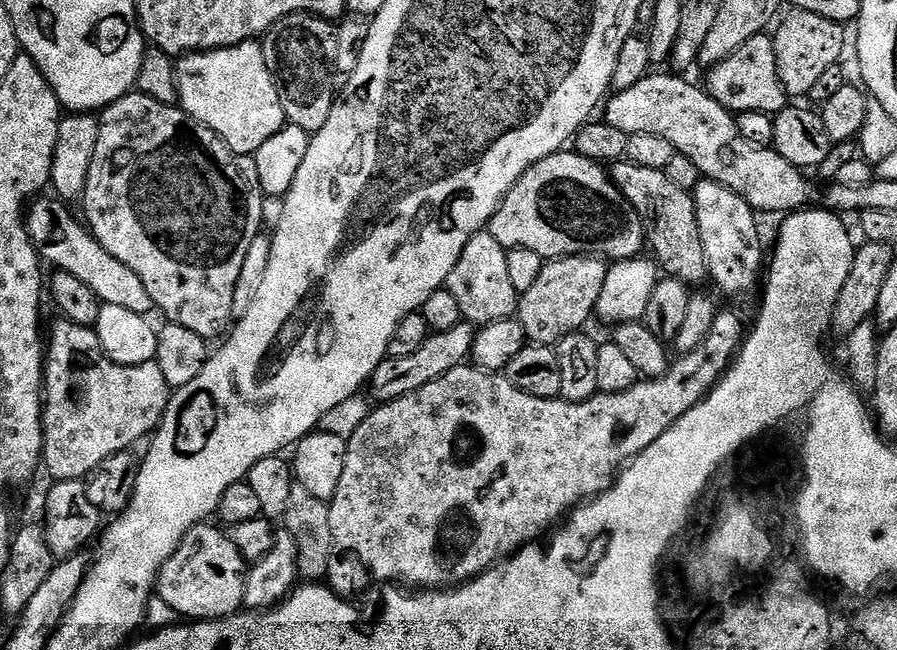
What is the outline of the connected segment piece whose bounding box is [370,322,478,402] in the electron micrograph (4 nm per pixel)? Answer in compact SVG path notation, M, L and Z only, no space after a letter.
M462 322L458 326L454 326L454 330L432 333L426 346L420 347L415 354L409 354L406 358L388 356L377 366L372 375L370 381L371 399L376 402L397 400L414 390L422 390L422 386L442 378L442 374L450 374L450 370L467 365L474 350L477 331L477 325Z

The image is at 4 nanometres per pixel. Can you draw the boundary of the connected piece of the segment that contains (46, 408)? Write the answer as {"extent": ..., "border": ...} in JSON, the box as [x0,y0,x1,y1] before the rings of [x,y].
{"extent":[42,318,170,481],"border":[[[60,318],[52,328],[52,344],[46,348],[44,385],[42,387],[42,419],[44,421],[43,467],[48,468],[53,481],[84,480],[106,458],[131,449],[138,438],[155,433],[160,419],[168,408],[170,389],[165,375],[156,365],[139,364],[122,366],[115,364],[102,350],[95,327],[78,326]]]}

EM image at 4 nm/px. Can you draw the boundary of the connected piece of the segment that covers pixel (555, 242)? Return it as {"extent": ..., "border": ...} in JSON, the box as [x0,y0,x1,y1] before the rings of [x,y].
{"extent":[490,150,646,262],"border":[[[561,150],[552,156],[542,158],[506,194],[498,206],[490,225],[494,238],[506,249],[521,248],[534,250],[545,262],[560,260],[563,256],[598,256],[608,262],[635,260],[646,248],[644,219],[634,210],[634,206],[622,194],[605,165],[596,164],[590,158],[580,156],[574,150]]]}

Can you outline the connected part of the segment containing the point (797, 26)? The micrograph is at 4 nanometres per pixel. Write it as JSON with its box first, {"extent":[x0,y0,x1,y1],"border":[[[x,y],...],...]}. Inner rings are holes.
{"extent":[772,10,845,97],"border":[[[792,10],[792,13],[786,16],[775,25],[776,32],[774,31],[772,36],[774,54],[778,58],[778,78],[788,91],[789,97],[807,97],[814,90],[818,77],[841,63],[845,25],[839,20],[822,18],[822,14],[813,12]]]}

